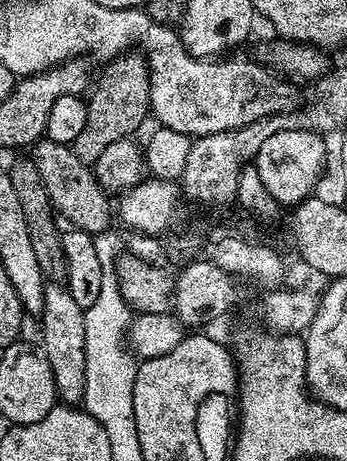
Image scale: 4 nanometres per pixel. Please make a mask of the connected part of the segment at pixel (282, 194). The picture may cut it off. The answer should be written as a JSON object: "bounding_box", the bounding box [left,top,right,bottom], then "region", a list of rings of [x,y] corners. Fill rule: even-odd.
{"bounding_box":[255,127,325,207],"region":[[[308,127],[300,129],[284,129],[282,133],[271,135],[263,143],[255,154],[255,164],[259,171],[259,176],[263,181],[270,195],[277,201],[278,206],[296,207],[298,203],[304,201],[306,197],[314,192],[317,180],[321,177],[321,172],[325,169],[325,145],[321,142],[322,134]]]}

